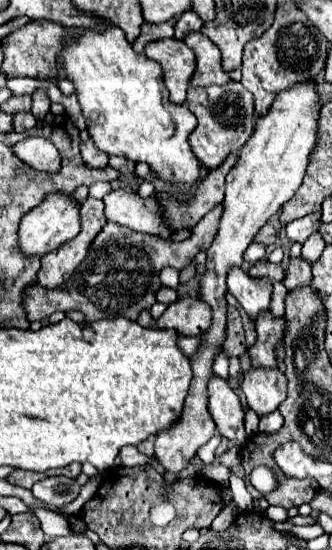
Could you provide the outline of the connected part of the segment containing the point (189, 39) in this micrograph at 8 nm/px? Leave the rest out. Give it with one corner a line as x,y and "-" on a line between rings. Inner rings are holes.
200,31
184,35
184,43
196,53
196,71
190,79
192,87
220,85
228,81
228,73
220,65
220,49

